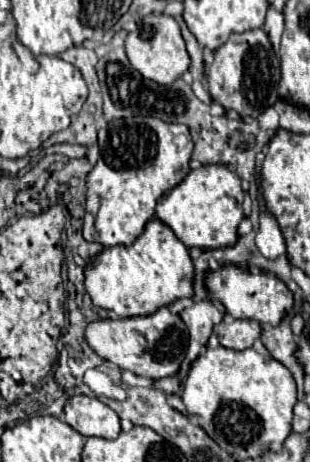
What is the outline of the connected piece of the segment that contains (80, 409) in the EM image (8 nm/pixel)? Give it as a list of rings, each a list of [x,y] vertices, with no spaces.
[[[84,394],[74,396],[66,402],[64,414],[66,422],[86,438],[98,436],[114,440],[122,432],[116,412],[98,398],[88,398]]]

